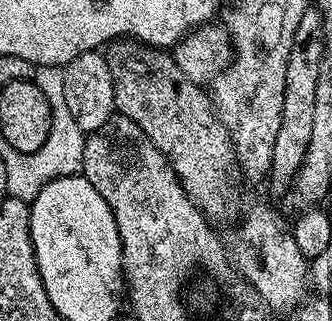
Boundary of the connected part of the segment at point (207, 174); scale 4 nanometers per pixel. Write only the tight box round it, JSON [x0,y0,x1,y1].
[105,39,241,224]

